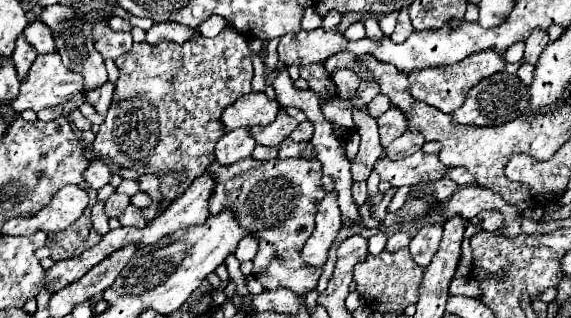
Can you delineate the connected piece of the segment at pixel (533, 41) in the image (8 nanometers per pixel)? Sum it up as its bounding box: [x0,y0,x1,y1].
[524,28,550,64]

